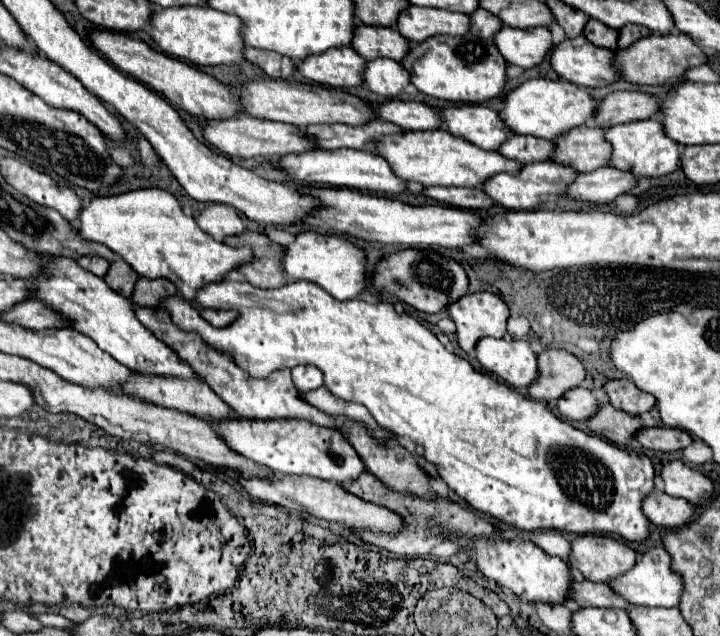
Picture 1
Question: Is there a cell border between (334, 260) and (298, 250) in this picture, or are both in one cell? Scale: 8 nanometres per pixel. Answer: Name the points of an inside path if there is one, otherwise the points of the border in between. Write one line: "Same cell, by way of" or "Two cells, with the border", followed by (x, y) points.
Same cell, by way of (320, 261)

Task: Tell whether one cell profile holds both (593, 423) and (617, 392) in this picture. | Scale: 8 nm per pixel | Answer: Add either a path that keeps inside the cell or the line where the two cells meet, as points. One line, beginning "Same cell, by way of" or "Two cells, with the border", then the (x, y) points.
Two cells, with the border (605, 399), (609, 401), (609, 403), (618, 410), (623, 410), (624, 412), (631, 414), (632, 416), (641, 416)

